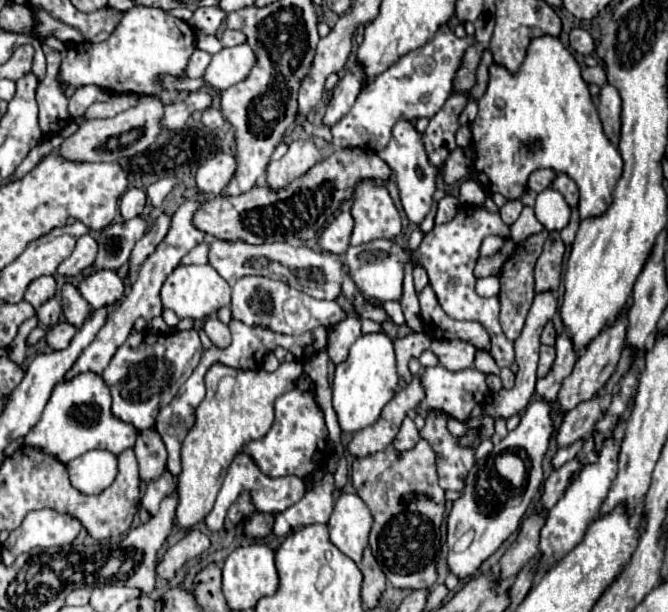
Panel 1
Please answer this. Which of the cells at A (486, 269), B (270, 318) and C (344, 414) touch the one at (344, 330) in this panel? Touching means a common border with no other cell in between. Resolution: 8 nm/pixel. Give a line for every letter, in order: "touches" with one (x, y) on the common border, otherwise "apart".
A: apart
B: touches (338, 323)
C: touches (348, 350)

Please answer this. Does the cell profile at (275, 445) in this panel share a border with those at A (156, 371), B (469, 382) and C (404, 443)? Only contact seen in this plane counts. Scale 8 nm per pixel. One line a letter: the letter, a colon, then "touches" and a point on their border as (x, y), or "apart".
A: apart
B: apart
C: apart

